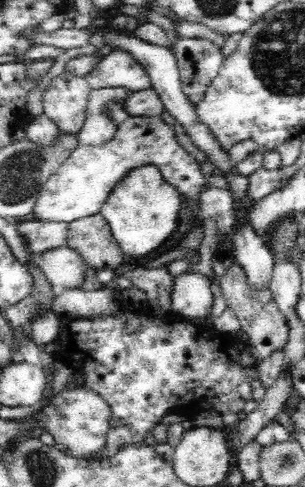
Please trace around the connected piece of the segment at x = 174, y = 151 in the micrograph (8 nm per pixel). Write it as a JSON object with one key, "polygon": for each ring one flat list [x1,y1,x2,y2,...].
{"polygon":[[131,116,117,124,114,138,98,146,78,144,71,150,66,162,50,175,34,199,34,221,74,222,101,212,114,185,131,170,154,165,162,177,180,195,197,202,202,189,209,184,200,171,198,161,175,139,176,130,160,117]]}

